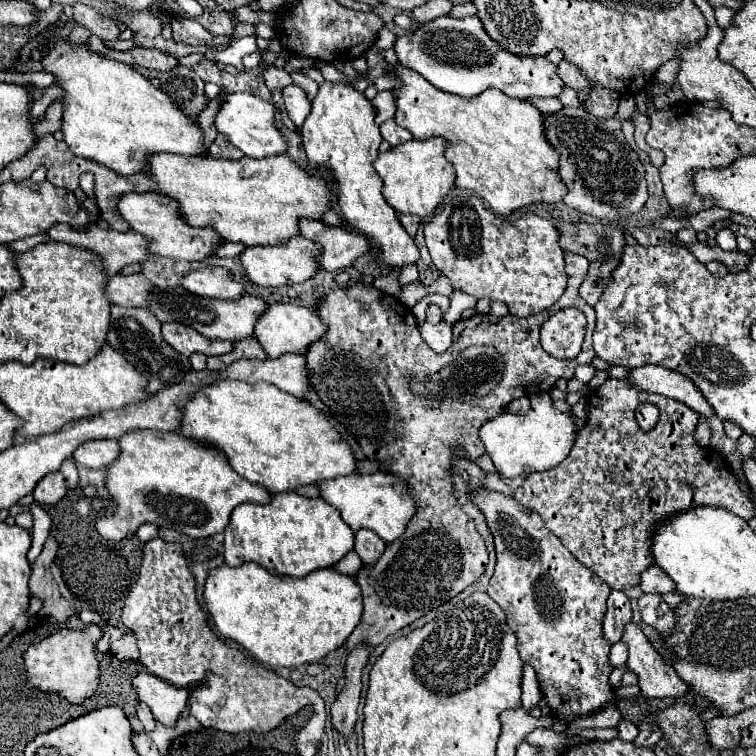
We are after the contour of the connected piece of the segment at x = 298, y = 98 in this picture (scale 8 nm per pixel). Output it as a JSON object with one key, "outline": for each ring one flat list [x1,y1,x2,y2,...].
{"outline":[[291,84,287,88,283,88,283,100,285,100,285,110,287,116,293,120,293,124,299,128,303,124,303,120,307,118,307,114,311,112,311,104,307,102,305,92,297,86]]}

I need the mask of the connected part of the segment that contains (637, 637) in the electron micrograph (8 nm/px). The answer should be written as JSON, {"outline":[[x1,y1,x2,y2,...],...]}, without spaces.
{"outline":[[633,622,625,624,621,642,629,650,627,670,639,676,639,688,645,698,679,698,687,692,687,684,677,676,673,666,653,648,649,638]]}

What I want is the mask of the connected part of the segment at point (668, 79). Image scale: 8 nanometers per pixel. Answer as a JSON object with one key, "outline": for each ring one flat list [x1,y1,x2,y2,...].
{"outline":[[669,60,667,64,663,64,663,66,657,70,655,80,657,80,657,82,663,82,663,84,675,84,677,74,679,74,679,64,675,64,675,60]]}

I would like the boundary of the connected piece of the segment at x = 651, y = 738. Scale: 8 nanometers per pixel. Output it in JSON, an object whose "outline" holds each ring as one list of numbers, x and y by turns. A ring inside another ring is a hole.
{"outline":[[639,722,639,736,635,738,634,745,638,747,654,747,661,740,661,732,657,730,657,726,647,726,645,722]]}

